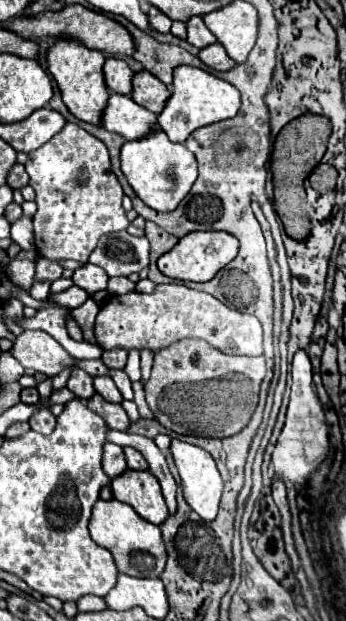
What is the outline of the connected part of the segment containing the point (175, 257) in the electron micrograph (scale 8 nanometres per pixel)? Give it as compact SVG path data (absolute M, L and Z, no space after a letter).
M191 232L179 240L179 244L163 254L157 262L159 270L177 280L191 280L191 282L207 282L211 280L223 266L227 266L239 252L239 240L229 232Z

